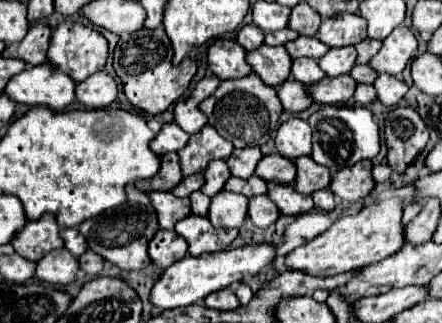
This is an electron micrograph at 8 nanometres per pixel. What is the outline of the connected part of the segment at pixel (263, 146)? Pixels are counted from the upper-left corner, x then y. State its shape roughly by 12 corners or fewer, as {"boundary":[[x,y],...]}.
{"boundary":[[255,73],[201,103],[233,147],[275,153],[283,107]]}

